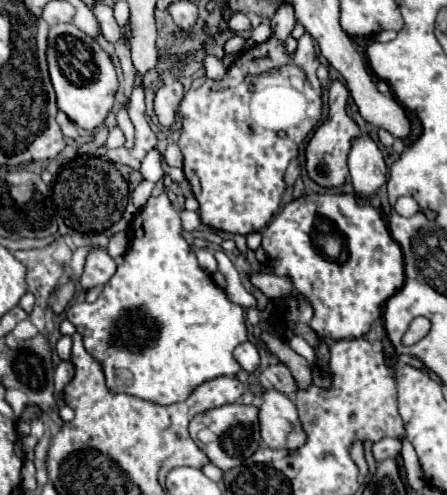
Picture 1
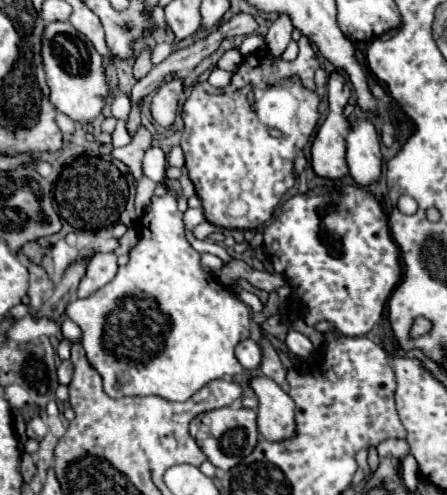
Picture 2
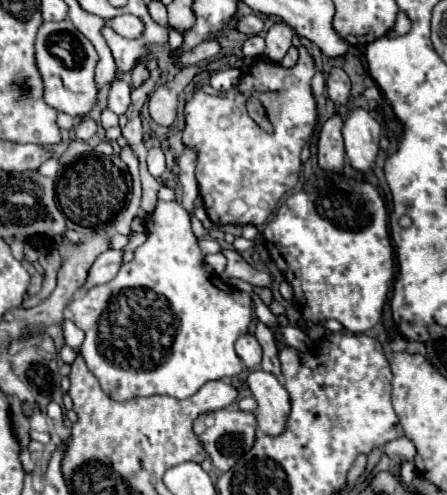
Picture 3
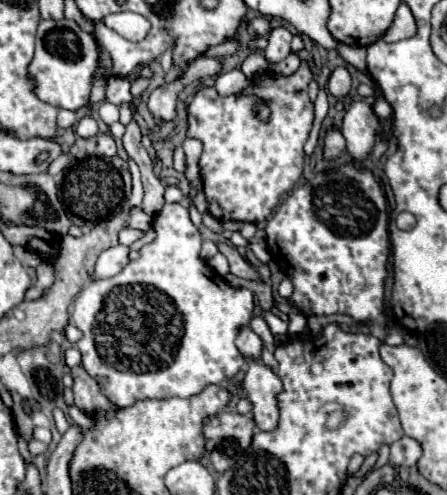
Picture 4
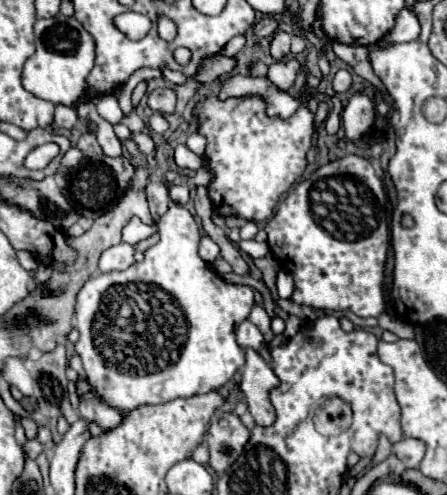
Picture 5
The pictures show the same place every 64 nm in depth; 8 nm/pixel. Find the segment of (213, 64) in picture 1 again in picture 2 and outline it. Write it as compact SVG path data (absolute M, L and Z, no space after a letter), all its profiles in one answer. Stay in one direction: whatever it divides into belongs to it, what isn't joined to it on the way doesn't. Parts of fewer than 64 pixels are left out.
M214 66L212 72L210 72L210 82L212 82L212 86L216 86L216 88L228 86L228 84L230 84L230 78L232 78L232 72L226 72L226 70L218 68L218 66Z

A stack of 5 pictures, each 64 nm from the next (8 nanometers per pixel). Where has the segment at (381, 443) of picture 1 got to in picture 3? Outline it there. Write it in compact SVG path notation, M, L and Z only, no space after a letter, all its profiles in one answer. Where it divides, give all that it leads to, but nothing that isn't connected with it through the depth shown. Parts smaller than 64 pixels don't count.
M408 438L390 440L388 444L382 446L382 452L384 452L388 458L396 460L398 464L408 462L408 460L414 460L414 456L416 456L416 448L414 448L414 444L412 444Z

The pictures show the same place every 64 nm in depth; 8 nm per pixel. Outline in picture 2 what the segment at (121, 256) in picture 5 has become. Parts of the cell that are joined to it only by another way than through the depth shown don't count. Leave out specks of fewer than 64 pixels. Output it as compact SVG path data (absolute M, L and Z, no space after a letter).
M108 252L108 254L94 254L88 262L86 274L80 280L78 286L78 298L90 296L92 292L96 292L98 288L102 288L104 284L108 284L118 270L118 262L116 262L116 254Z

